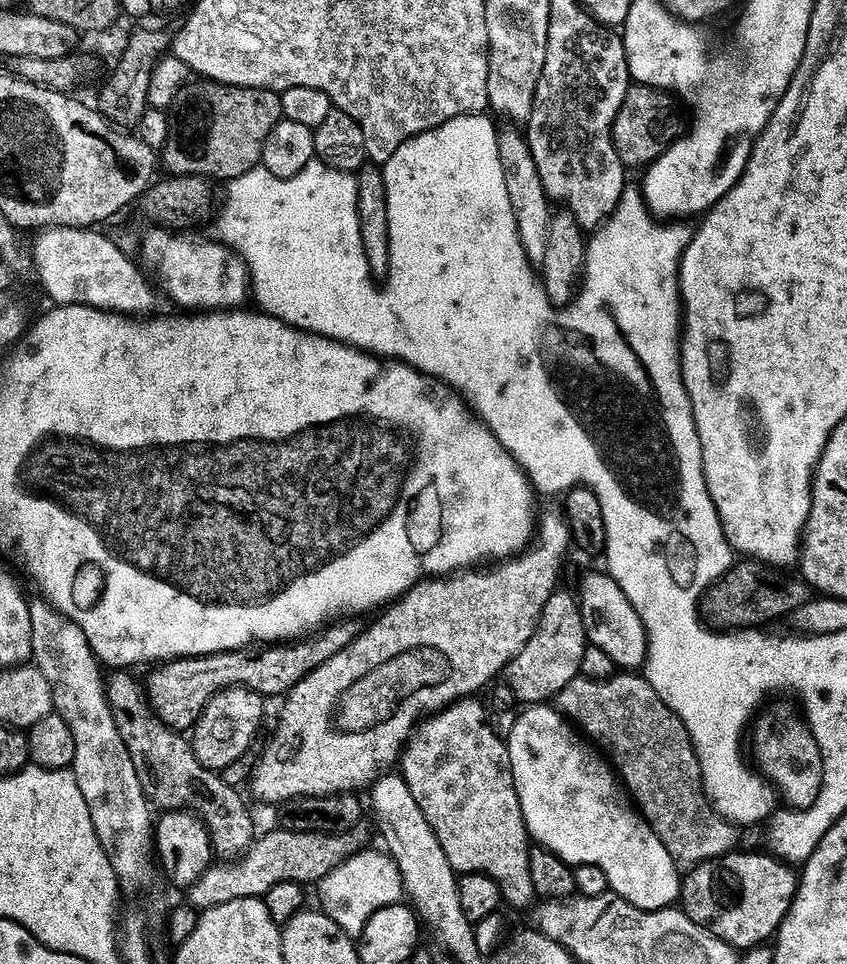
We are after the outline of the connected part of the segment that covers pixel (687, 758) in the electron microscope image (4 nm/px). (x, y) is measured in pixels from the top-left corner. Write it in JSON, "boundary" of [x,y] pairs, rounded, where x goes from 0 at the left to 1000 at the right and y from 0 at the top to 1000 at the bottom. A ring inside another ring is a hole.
{"boundary":[[[728,699],[720,705],[682,703],[661,718],[659,734],[712,781],[799,897],[849,892],[870,879],[870,860],[847,844],[831,823],[822,776],[805,745],[777,724],[759,700]]]}

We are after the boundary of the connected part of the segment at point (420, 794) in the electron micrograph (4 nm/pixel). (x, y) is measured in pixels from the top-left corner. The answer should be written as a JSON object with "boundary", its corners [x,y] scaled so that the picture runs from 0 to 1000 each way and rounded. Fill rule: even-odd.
{"boundary":[[[549,724],[525,734],[523,739],[516,739],[509,745],[502,746],[492,754],[491,758],[486,760],[486,766],[482,769],[475,781],[475,794],[477,793],[475,804],[479,815],[484,815],[484,824],[489,824],[489,832],[494,832],[494,840],[498,840],[498,844],[503,844],[503,853],[508,853],[508,861],[512,861],[517,873],[522,873],[522,882],[527,882],[527,890],[531,890],[534,901],[540,907],[563,905],[564,907],[574,907],[579,911],[583,911],[583,915],[588,915],[590,927],[596,939],[606,938],[609,942],[623,942],[628,937],[630,937],[629,939],[634,937],[635,930],[630,923],[630,915],[626,912],[626,886],[628,885],[628,880],[626,879],[623,858],[616,844],[616,832],[612,828],[612,820],[607,811],[600,773],[581,756],[577,735],[571,735],[564,727],[566,725],[562,724]]]}

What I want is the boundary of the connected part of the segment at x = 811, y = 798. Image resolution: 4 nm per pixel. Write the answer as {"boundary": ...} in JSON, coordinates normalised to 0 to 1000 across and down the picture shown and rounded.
{"boundary":[[[921,730],[908,739],[902,739],[893,747],[893,788],[900,800],[907,804],[906,812],[917,823],[926,825],[926,830],[935,840],[948,840],[961,836],[965,825],[973,814],[973,787],[966,770],[957,755],[930,730]]]}

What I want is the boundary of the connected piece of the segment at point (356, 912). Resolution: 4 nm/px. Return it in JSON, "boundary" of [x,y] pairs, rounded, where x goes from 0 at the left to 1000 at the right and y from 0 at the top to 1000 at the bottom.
{"boundary":[[[431,882],[414,888],[404,898],[399,898],[386,911],[378,914],[377,941],[404,966],[417,973],[429,972],[432,956],[462,938],[471,938],[478,933],[477,912],[457,883]]]}

